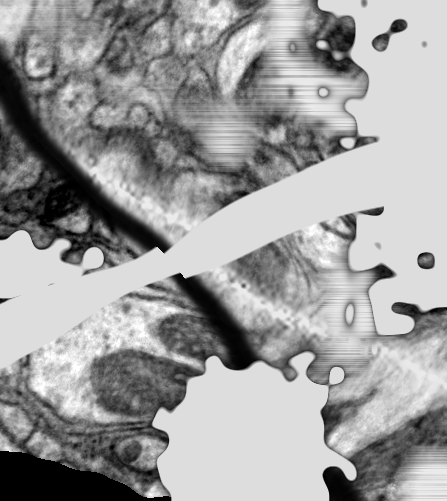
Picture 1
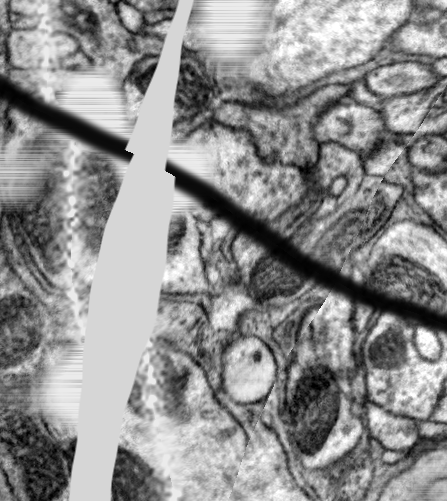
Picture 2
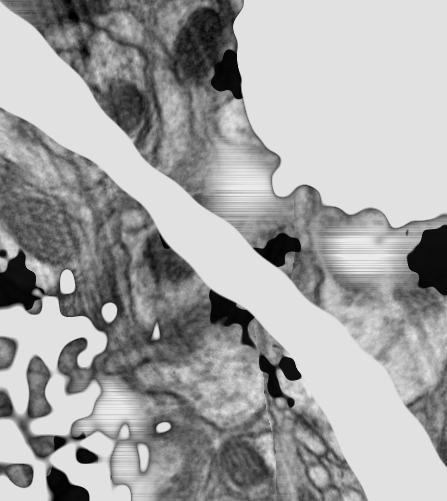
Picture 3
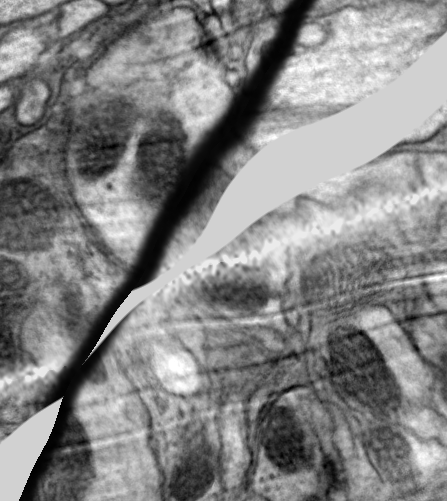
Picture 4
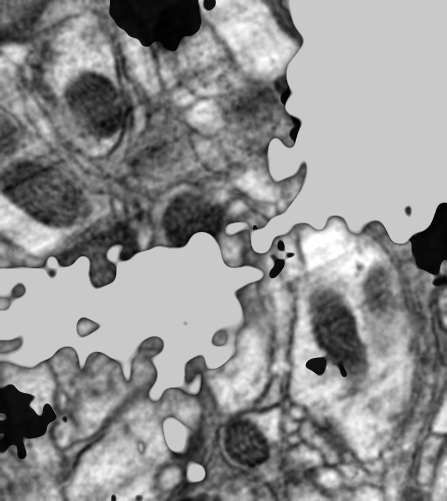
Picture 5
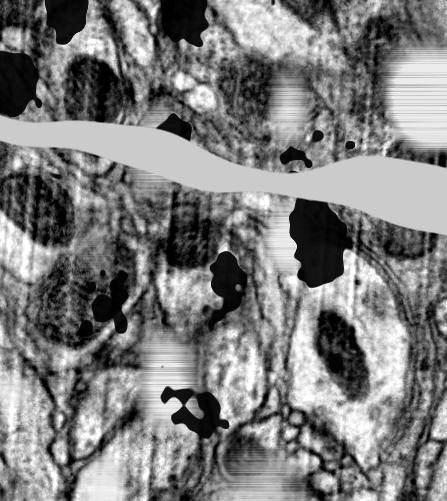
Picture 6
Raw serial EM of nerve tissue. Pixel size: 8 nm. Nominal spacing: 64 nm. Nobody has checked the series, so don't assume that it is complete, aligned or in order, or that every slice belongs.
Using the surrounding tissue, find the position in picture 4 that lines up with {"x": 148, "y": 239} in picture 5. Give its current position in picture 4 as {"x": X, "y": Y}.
{"x": 288, "y": 285}

